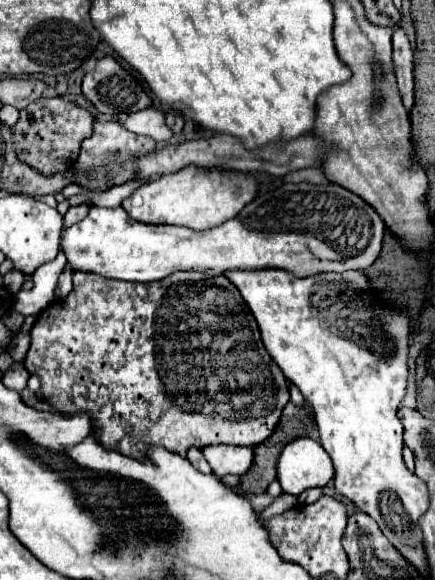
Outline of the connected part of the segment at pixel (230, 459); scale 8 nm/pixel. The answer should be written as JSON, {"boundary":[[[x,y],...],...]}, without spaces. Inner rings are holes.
{"boundary":[[[215,444],[215,446],[203,446],[201,452],[211,464],[213,474],[219,478],[227,474],[241,476],[251,468],[251,462],[253,462],[253,448],[247,448],[247,446]]]}

